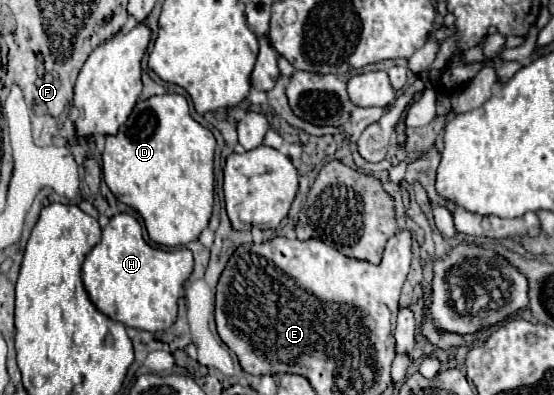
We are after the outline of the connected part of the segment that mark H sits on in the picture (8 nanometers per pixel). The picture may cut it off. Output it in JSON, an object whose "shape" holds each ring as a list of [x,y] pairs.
{"shape":[[[119,213],[103,229],[101,243],[83,263],[83,285],[93,305],[113,321],[143,331],[163,331],[177,319],[177,301],[183,281],[191,275],[189,249],[157,249],[141,237],[141,225],[133,215]]]}

